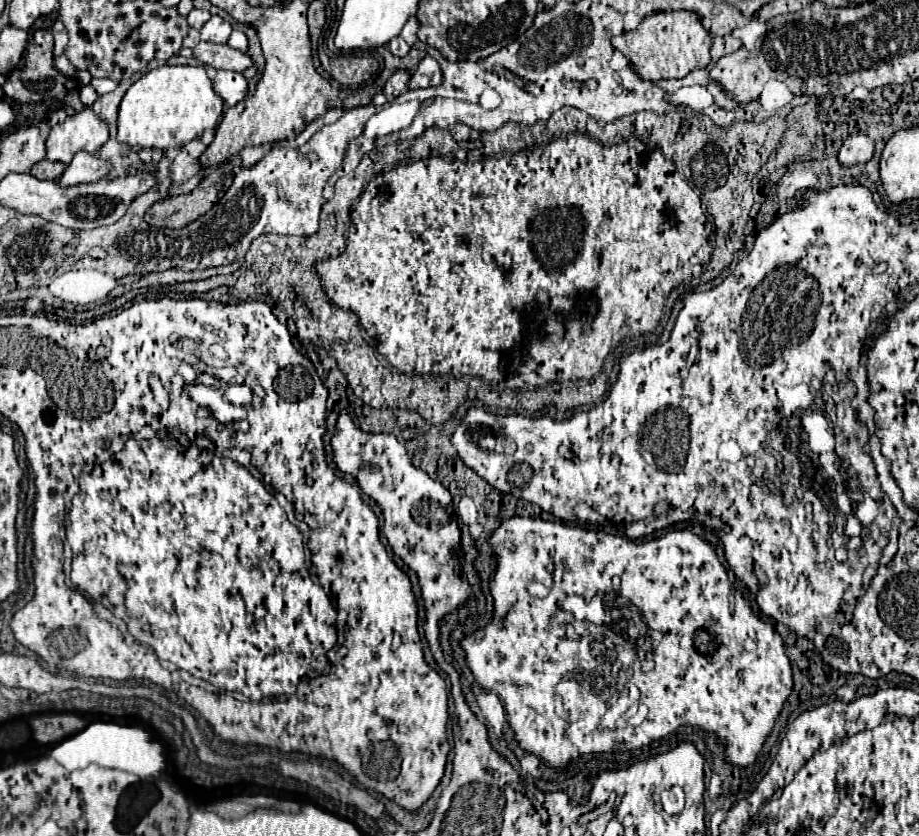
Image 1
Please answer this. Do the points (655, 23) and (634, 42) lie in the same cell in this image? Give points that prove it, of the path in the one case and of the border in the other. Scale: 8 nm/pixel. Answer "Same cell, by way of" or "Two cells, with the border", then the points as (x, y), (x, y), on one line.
Same cell, by way of (646, 34)

